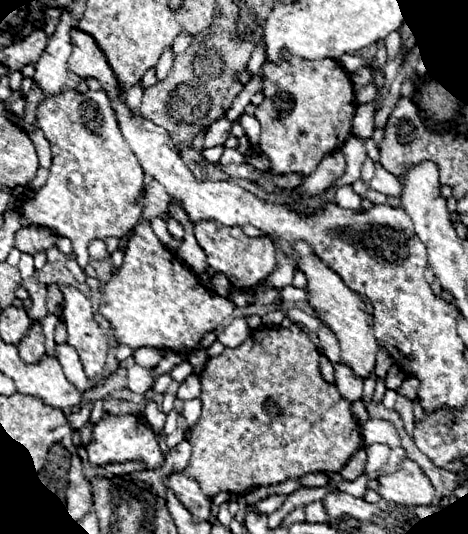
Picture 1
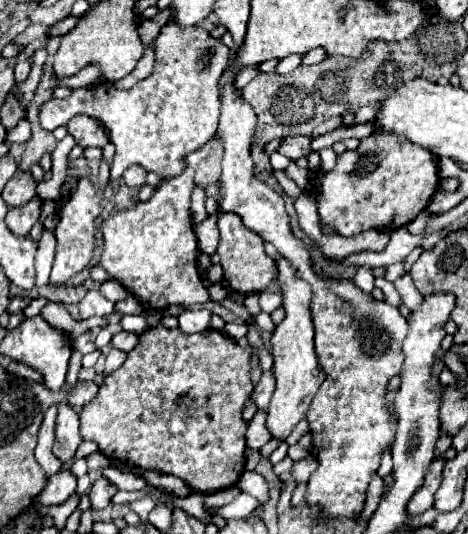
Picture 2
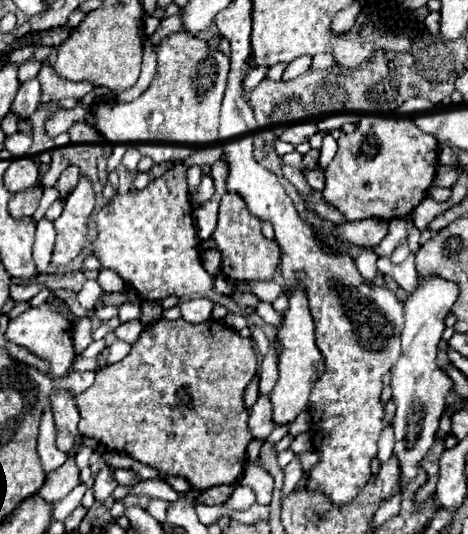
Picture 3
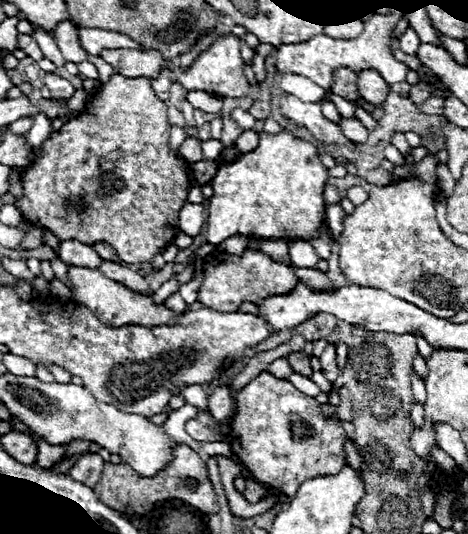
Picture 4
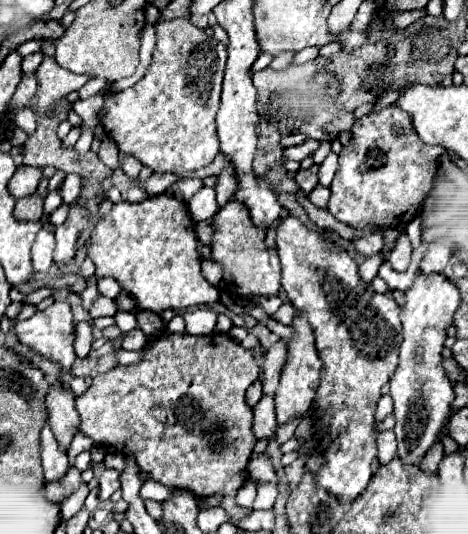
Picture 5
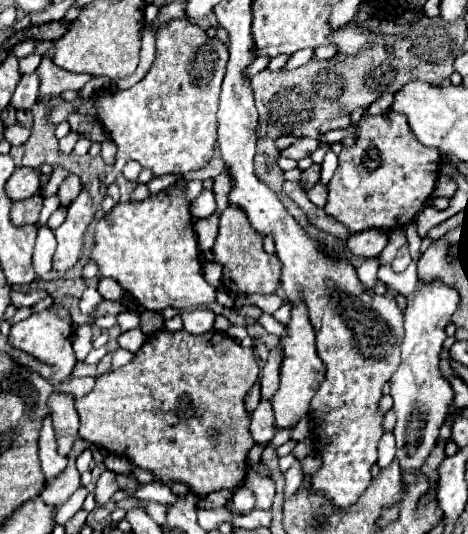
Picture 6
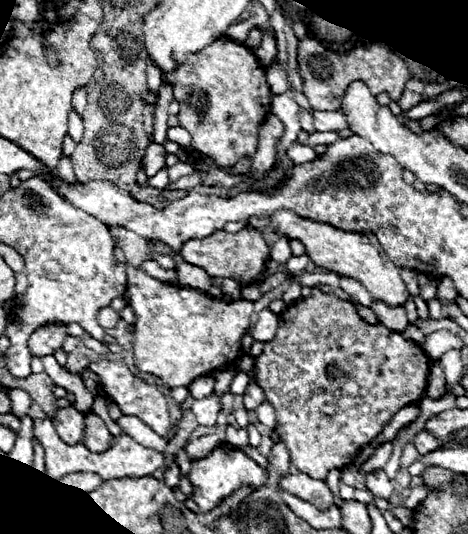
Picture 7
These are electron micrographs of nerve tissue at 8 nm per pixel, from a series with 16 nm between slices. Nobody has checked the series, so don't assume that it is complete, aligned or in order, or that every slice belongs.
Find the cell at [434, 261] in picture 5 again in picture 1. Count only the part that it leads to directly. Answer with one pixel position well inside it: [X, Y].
[408, 140]

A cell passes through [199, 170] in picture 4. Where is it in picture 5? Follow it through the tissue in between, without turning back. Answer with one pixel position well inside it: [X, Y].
[150, 324]

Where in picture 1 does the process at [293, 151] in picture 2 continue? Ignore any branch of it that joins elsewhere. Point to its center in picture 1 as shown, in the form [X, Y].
[219, 132]

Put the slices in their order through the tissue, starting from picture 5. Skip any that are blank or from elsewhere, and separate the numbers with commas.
5, 4, 6, 3, 1, 7, 2

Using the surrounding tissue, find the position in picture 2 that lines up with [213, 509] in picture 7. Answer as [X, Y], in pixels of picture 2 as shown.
[7, 354]

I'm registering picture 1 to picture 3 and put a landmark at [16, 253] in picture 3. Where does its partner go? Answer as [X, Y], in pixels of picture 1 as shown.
[54, 388]

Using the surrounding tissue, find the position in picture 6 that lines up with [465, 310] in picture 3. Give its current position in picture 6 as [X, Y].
[466, 318]

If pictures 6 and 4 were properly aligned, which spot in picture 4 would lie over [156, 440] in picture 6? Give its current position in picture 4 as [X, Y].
[88, 145]

